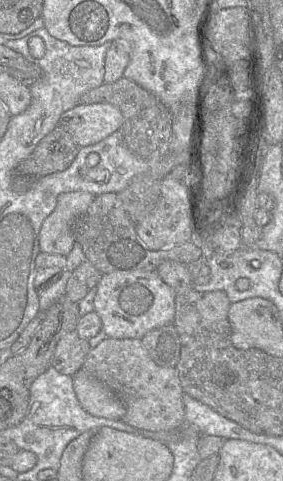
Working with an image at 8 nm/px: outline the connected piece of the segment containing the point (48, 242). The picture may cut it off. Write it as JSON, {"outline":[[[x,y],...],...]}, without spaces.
{"outline":[[[83,191],[58,195],[55,209],[40,228],[40,252],[66,257],[75,243],[72,222],[88,209],[94,199],[95,195]]]}

